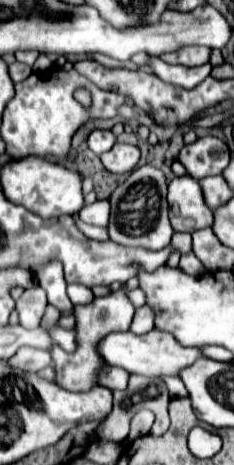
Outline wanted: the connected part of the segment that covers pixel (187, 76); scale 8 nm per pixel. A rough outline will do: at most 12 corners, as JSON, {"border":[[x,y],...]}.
{"border":[[152,58],[150,68],[160,80],[186,88],[210,76],[210,64],[180,68]]}

